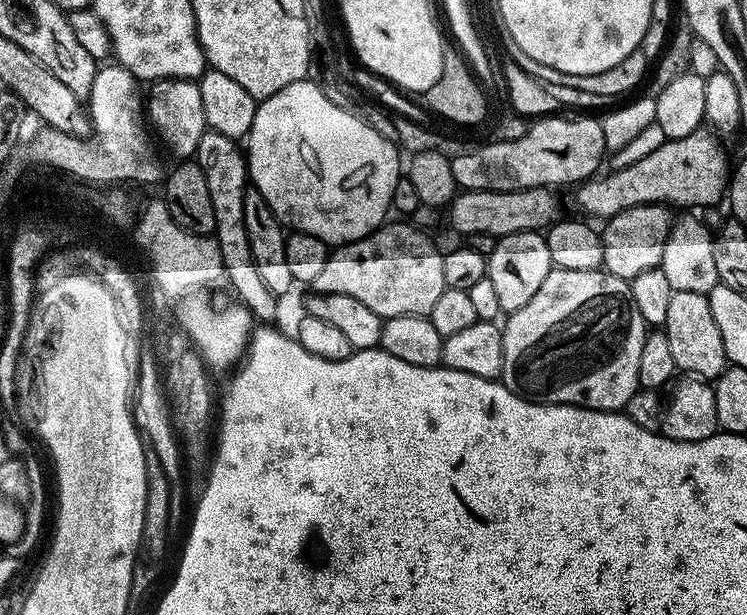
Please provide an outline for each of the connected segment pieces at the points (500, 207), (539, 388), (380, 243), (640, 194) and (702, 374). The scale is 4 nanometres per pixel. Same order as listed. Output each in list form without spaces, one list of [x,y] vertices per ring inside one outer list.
[[[519,188],[513,192],[461,191],[447,209],[448,220],[464,238],[474,234],[501,237],[519,232],[540,232],[556,223],[561,215],[555,191],[548,188]]]
[[[553,267],[546,282],[538,286],[534,298],[522,310],[507,313],[503,321],[502,382],[516,396],[538,404],[569,404],[575,408],[592,408],[596,412],[620,412],[627,409],[630,398],[640,388],[638,362],[646,325],[638,306],[634,306],[629,281],[600,268],[566,270]]]
[[[407,223],[390,224],[377,228],[360,240],[353,240],[351,244],[342,244],[329,251],[326,267],[318,273],[318,278],[314,278],[311,287],[322,294],[350,294],[350,298],[358,298],[358,302],[363,302],[384,320],[399,316],[428,317],[430,310],[434,310],[434,302],[438,302],[445,289],[442,278],[444,252],[436,249],[423,236],[425,233],[419,227],[409,226]]]
[[[708,130],[686,134],[686,138],[665,140],[658,150],[654,150],[654,154],[646,154],[646,158],[625,168],[609,171],[605,180],[589,178],[583,181],[575,189],[576,204],[585,212],[585,217],[601,218],[617,216],[622,210],[647,204],[684,208],[680,210],[708,208],[722,200],[730,183],[728,156],[719,143],[723,144]]]
[[[690,290],[673,292],[662,331],[670,342],[674,362],[681,373],[712,382],[724,372],[729,359],[722,346],[722,334],[718,334],[718,322],[714,322],[707,295],[690,294]]]

